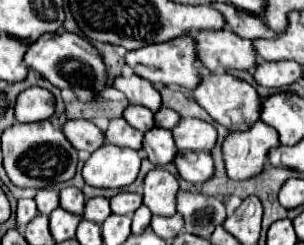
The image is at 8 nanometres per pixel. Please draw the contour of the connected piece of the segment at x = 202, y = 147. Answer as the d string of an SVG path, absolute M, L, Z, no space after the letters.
M181 119L181 125L173 129L175 143L181 151L211 151L217 143L217 129L201 119Z

